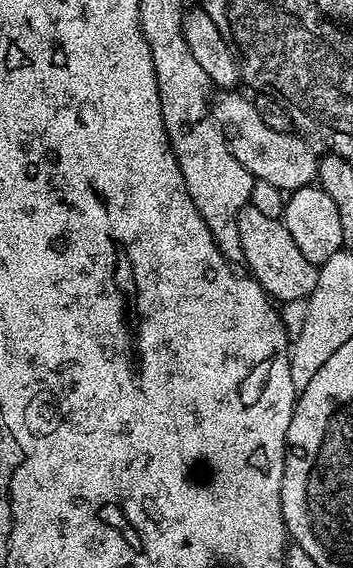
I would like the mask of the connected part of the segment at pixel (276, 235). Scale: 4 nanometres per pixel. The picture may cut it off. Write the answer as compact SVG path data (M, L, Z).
M248 203L239 212L237 231L241 235L242 264L247 265L246 272L254 277L256 283L264 289L268 297L276 302L302 302L311 294L317 283L318 268L313 263L309 263L309 259L305 259L305 255L301 255L297 243L293 243L293 235L289 235L282 220L269 219L269 215L257 211L257 207Z

